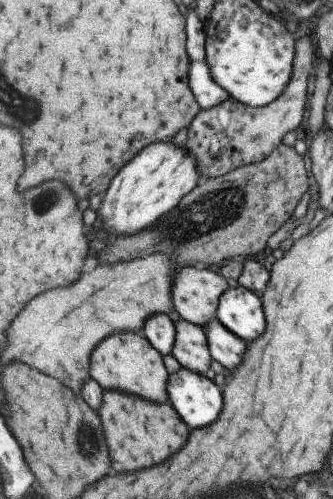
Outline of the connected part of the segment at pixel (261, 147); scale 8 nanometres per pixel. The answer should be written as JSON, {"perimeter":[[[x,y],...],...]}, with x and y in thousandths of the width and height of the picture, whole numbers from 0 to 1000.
{"perimeter":[[[919,72],[886,80],[886,106],[877,144],[859,176],[817,204],[784,214],[748,214],[685,194],[673,204],[637,216],[601,218],[565,253],[553,297],[586,321],[598,341],[595,367],[616,357],[658,355],[691,341],[745,327],[775,325],[802,315],[859,265],[895,257],[919,216],[925,188],[919,164],[943,138],[943,96],[937,80]]]}

